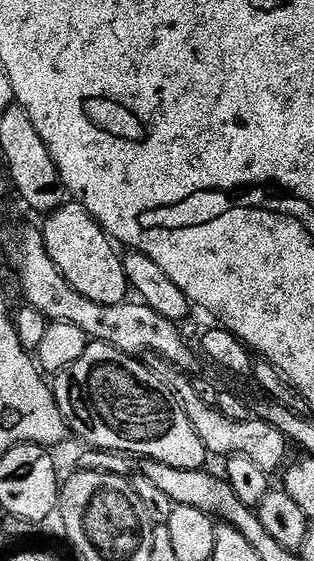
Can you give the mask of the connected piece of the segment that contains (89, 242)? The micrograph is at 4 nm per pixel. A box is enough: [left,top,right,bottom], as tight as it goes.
[41,202,129,304]

